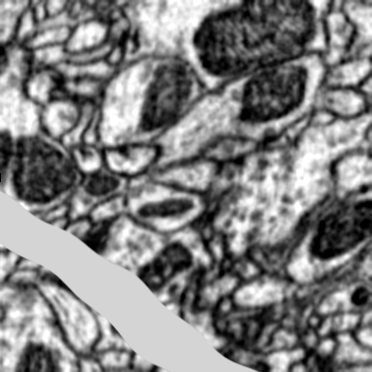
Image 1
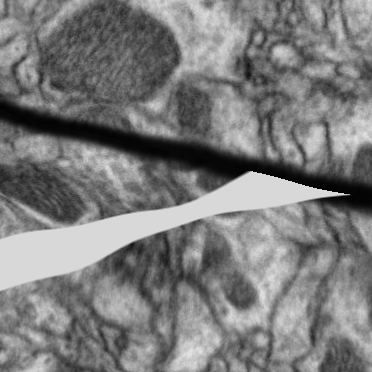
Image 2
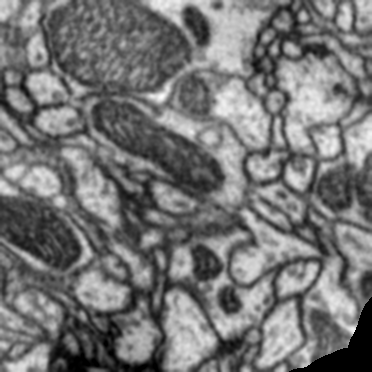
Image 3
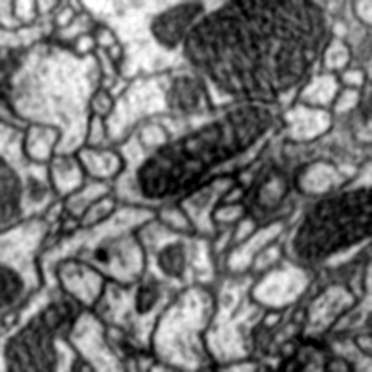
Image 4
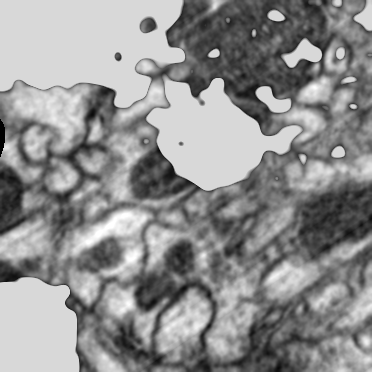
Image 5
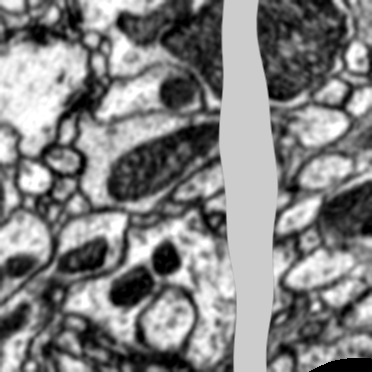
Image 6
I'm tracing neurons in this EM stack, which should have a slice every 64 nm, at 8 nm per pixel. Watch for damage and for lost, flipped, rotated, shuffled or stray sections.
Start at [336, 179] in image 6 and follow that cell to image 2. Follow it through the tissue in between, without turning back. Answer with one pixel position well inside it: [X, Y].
[39, 148]

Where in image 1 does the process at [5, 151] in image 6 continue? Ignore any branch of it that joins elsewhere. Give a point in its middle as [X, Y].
[59, 117]

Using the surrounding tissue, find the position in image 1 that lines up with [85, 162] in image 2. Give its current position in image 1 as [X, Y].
[301, 184]

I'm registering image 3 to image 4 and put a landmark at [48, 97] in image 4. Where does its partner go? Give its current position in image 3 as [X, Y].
[323, 97]

